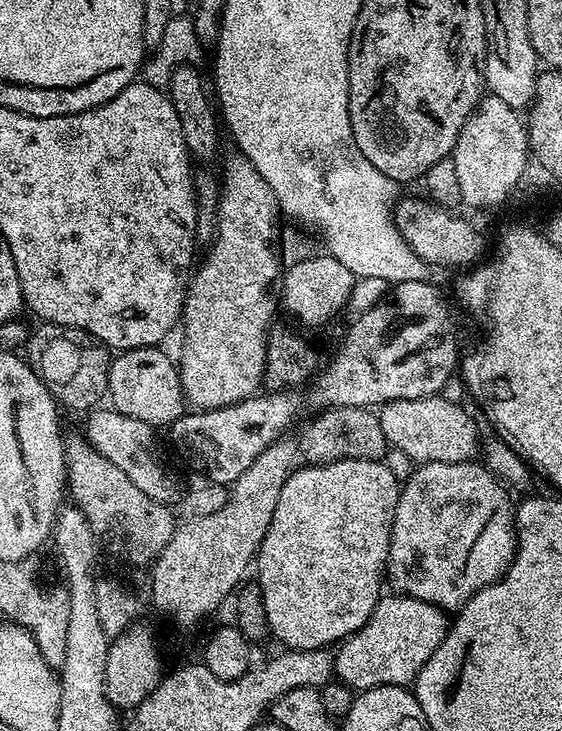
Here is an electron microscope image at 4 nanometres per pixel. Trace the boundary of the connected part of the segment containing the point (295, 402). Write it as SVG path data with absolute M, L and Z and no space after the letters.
M272 390L267 394L257 394L247 400L239 400L238 403L225 408L189 411L171 424L172 440L178 447L188 451L193 466L201 468L211 483L231 486L235 480L242 478L242 470L246 470L246 466L250 466L250 462L254 462L254 458L258 458L258 454L266 450L266 446L270 446L287 433L284 431L295 422L296 415L300 412L300 394L296 390Z

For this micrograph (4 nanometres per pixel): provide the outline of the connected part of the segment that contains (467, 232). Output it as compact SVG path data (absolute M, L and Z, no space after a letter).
M427 198L401 199L394 209L396 228L402 234L402 238L406 238L414 254L418 254L418 258L425 260L430 266L436 267L437 264L440 268L464 270L475 265L485 255L484 240L470 221L463 220L462 217L455 216L456 214L455 211L433 204Z

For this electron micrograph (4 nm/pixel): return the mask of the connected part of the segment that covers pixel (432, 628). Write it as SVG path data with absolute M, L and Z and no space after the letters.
M399 594L381 595L367 622L335 649L335 675L339 683L351 690L377 688L383 684L411 685L446 638L449 627L450 620L444 609L430 602Z

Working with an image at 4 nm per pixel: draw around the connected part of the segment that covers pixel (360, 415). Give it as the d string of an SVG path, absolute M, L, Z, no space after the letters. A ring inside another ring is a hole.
M326 408L315 413L316 417L298 435L300 456L309 465L333 464L339 460L379 460L385 459L390 445L386 434L382 434L380 417L371 408Z

